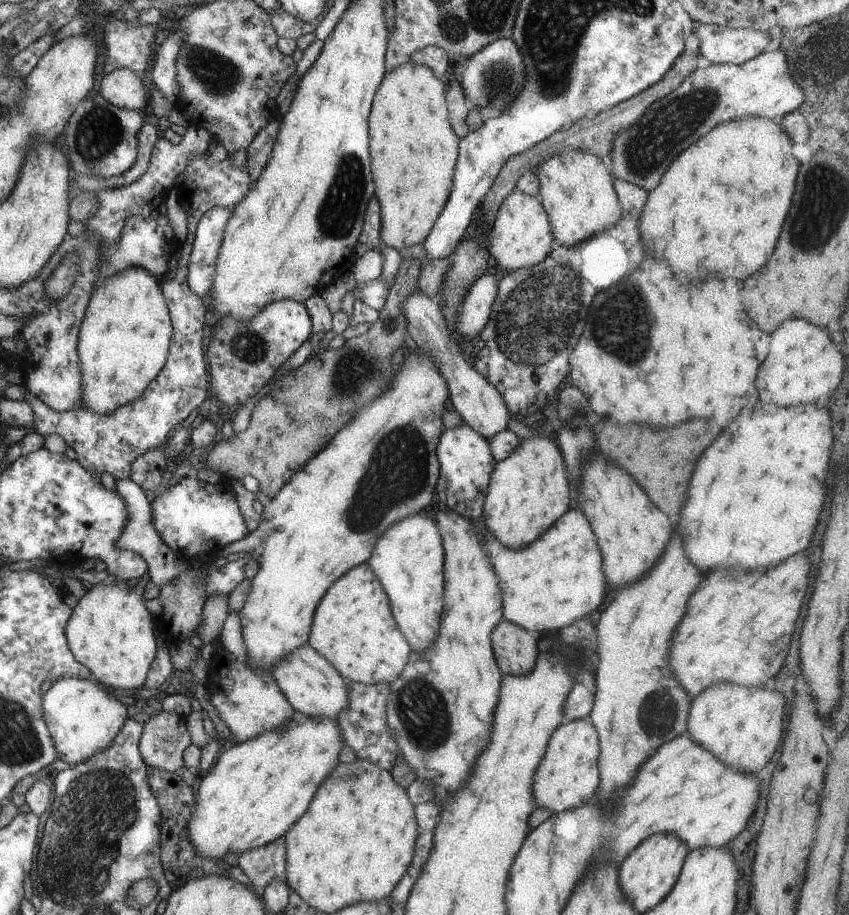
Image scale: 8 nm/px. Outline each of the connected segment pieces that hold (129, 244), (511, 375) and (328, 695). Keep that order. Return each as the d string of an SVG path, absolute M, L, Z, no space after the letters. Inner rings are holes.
M131 215L124 220L121 236L112 249L104 249L100 263L100 279L111 276L127 267L141 267L150 272L157 280L162 280L167 272L167 262L179 249L180 242L173 235L167 217L143 218Z
M614 178L613 184L622 213L611 228L603 229L572 247L556 245L539 264L509 271L507 276L497 282L497 296L491 303L489 320L478 332L483 347L474 357L472 367L497 389L511 417L521 418L531 410L539 412L541 406L556 400L558 386L570 372L568 356L583 332L591 298L597 291L633 272L643 258L643 247L637 235L637 220L648 191L621 179Z
M307 642L287 653L270 673L296 713L335 719L336 714L347 706L346 680Z

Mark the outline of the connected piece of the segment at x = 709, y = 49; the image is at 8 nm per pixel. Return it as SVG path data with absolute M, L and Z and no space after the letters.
M703 25L697 28L698 52L703 58L713 64L732 64L740 65L742 62L757 56L763 52L767 46L771 35L767 31L757 31L755 29L731 29L729 27L720 27L718 25Z

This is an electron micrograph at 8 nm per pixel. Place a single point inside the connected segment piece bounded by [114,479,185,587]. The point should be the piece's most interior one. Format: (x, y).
(138, 535)

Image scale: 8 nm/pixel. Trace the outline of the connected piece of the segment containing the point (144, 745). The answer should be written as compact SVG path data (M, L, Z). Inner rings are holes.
M160 711L159 714L142 724L142 733L138 738L138 751L148 768L164 771L177 771L182 767L181 752L190 744L190 734L186 729L186 717Z

